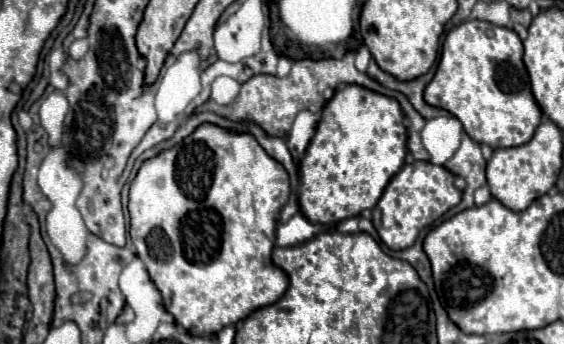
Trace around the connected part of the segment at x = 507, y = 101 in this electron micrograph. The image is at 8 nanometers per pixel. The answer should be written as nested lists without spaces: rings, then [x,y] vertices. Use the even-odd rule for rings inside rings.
[[[466,20],[446,34],[438,70],[426,86],[424,98],[454,114],[478,144],[488,144],[494,150],[526,144],[542,120],[542,110],[530,90],[522,54],[522,40],[512,28]]]

